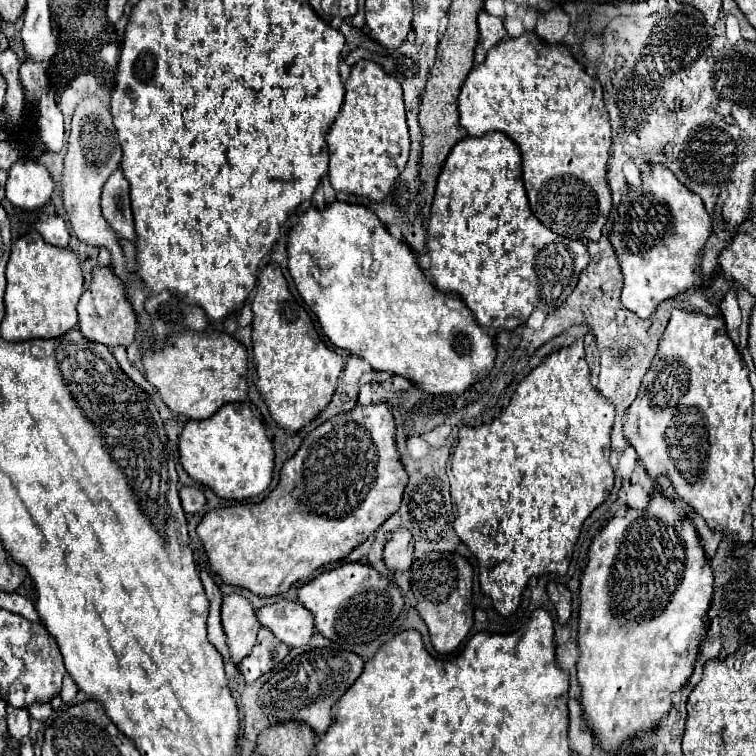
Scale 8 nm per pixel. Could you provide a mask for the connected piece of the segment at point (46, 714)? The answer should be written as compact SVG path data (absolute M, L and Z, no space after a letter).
M44 704L44 706L30 706L28 712L30 712L30 716L32 716L34 720L46 722L46 720L50 718L50 714L52 714L52 706L50 706L50 704Z

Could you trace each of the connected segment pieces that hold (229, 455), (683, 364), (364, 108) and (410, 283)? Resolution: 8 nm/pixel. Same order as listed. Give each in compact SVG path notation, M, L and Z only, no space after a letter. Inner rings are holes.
M246 402L224 404L206 420L186 422L178 448L184 470L220 498L246 500L262 494L272 482L274 446L266 436L264 424L254 416Z
M672 310L670 322L664 330L664 336L660 340L660 348L656 358L652 360L652 366L648 368L646 376L642 378L642 386L638 390L636 400L630 404L628 414L624 414L624 436L630 442L630 446L636 450L642 466L646 468L648 476L652 482L658 478L668 478L676 490L676 494L698 514L704 518L708 528L712 532L720 532L728 536L734 544L748 544L752 540L752 512L750 512L750 502L752 502L752 488L754 488L754 468L752 468L752 386L748 380L748 368L734 348L732 340L726 334L726 326L722 318L710 318L700 312L686 312L686 310Z
M360 60L352 66L350 78L346 80L346 98L344 106L332 124L330 132L326 134L326 144L330 152L330 170L328 178L336 192L346 192L354 196L364 196L372 202L382 202L400 172L404 170L410 154L410 136L406 126L406 110L402 100L402 86L396 82L396 78L388 76L378 64L370 60Z
M332 202L330 206L326 206L324 210L316 210L316 208L310 208L306 212L302 212L298 216L298 224L292 226L290 230L290 236L288 236L288 270L296 282L296 288L302 296L302 300L310 306L310 310L316 314L320 326L322 326L322 332L326 334L326 338L336 346L336 348L342 348L362 360L366 360L374 370L384 370L384 372L390 372L390 374L396 374L396 376L404 376L408 378L412 384L420 386L424 392L428 394L434 394L434 396L444 396L444 394L464 394L470 386L474 386L480 378L480 374L492 370L494 366L494 358L496 358L496 348L494 348L494 338L488 336L482 326L474 320L472 312L464 306L462 298L458 294L446 294L446 292L440 292L424 274L422 270L418 268L418 262L416 262L416 254L400 240L396 240L394 236L388 234L386 226L376 218L374 212L370 212L368 208L364 206L356 206L356 204L346 204L346 202Z

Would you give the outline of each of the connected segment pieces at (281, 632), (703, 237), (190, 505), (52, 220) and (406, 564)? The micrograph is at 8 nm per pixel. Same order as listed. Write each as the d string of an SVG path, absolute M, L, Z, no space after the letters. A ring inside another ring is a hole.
M280 600L272 606L256 610L262 626L270 628L274 636L288 646L304 646L314 636L314 616L300 602Z
M652 164L642 172L642 188L628 190L618 206L618 220L612 226L610 242L618 254L620 268L624 274L622 304L638 314L640 318L650 318L656 312L656 306L668 298L674 298L682 292L688 292L696 284L696 268L704 244L712 232L712 218L706 212L698 194L692 194L682 186L676 176L660 164Z
M182 486L180 488L180 500L182 500L182 508L186 514L196 514L204 508L206 498L198 488L192 486Z
M44 216L44 218L40 218L38 224L36 224L36 230L52 246L68 248L68 244L70 244L70 232L66 228L66 222L60 216Z
M398 528L384 548L384 562L390 570L408 570L412 566L414 536L408 528Z

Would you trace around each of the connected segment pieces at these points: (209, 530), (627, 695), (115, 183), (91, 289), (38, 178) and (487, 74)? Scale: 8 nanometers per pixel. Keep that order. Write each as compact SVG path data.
M384 402L358 406L312 430L298 452L284 462L278 486L262 502L218 508L202 516L196 534L202 542L208 570L228 586L246 588L256 596L270 598L284 594L294 582L310 578L316 568L346 558L400 506L408 474L400 464L394 436L394 418Z
M652 494L650 496L650 506L646 510L632 510L628 508L626 514L620 518L612 518L602 532L594 538L592 546L590 546L590 556L588 556L588 564L586 570L582 574L582 582L580 582L580 614L578 614L578 650L580 650L580 658L576 664L576 678L578 678L578 686L580 686L580 706L582 706L582 714L588 722L588 728L596 740L596 746L602 748L604 752L616 752L622 744L634 740L638 734L650 732L656 726L660 726L660 722L668 716L670 708L672 708L672 694L678 692L688 678L694 672L694 662L698 656L698 648L702 638L706 636L706 612L712 600L712 570L710 564L704 556L704 550L700 548L700 538L696 528L692 526L692 522L684 516L682 510L678 510L674 506L674 502L670 502L668 498L664 498L662 494Z
M116 168L102 188L102 214L120 238L134 242L134 220L130 210L130 186Z
M94 266L90 286L84 290L78 302L78 316L80 316L80 330L92 342L102 342L108 348L114 346L130 346L134 342L134 334L138 330L138 316L132 310L130 298L126 294L124 280L114 274L112 266Z
M20 158L12 170L8 170L6 198L22 210L42 208L54 190L50 172L30 158Z
M534 32L498 42L486 54L484 64L474 66L466 76L458 96L458 110L460 124L468 130L470 136L504 132L520 148L526 196L534 216L544 226L572 240L598 242L602 238L602 228L612 210L610 188L606 184L612 130L598 78L588 76L582 64L564 44L548 44L536 38Z

